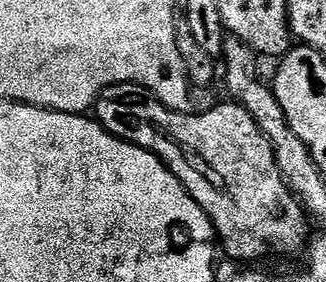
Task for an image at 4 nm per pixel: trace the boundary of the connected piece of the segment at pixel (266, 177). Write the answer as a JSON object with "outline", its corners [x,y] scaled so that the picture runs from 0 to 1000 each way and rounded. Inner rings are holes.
{"outline":[[[371,294],[304,333],[285,408],[334,475],[475,539],[647,773],[681,901],[709,918],[905,904],[945,858],[948,766],[862,628],[788,429],[730,365],[693,362],[626,408],[525,394],[463,326]]]}

